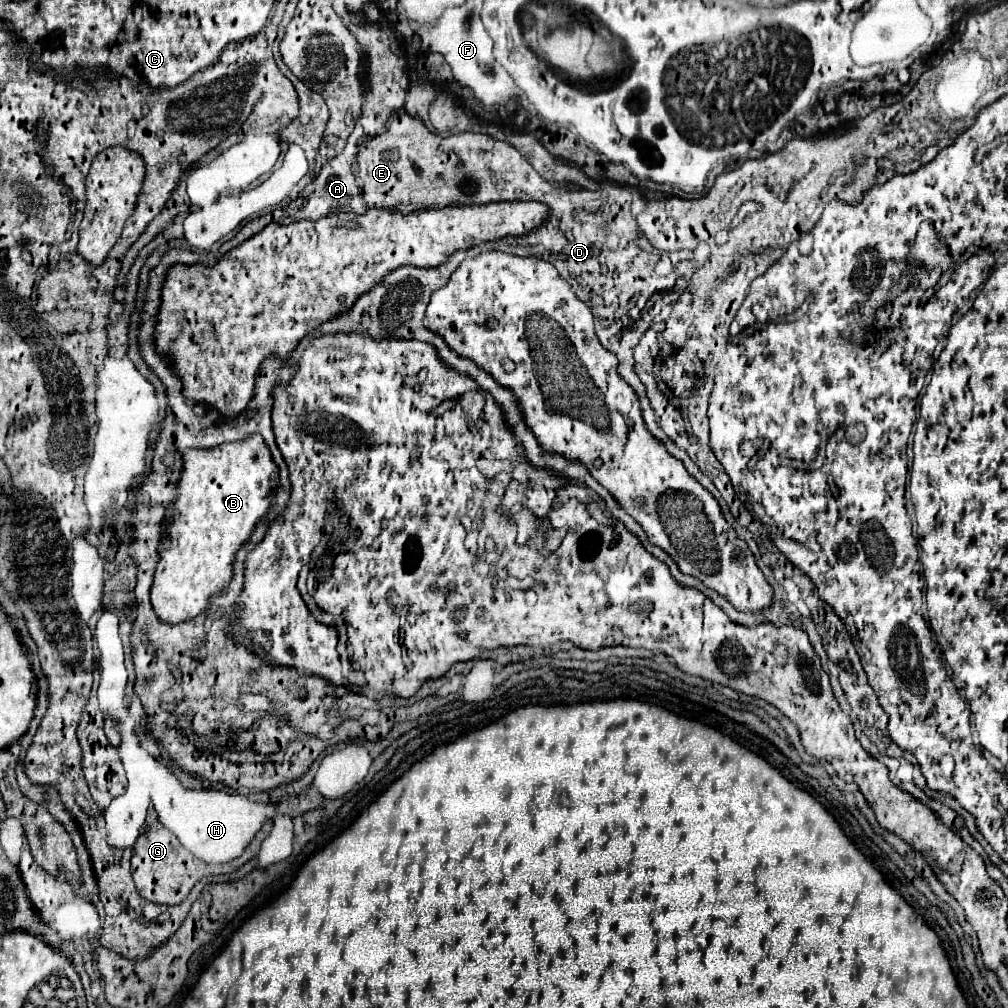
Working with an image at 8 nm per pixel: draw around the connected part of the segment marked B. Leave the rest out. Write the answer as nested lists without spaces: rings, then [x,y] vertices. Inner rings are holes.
[[[253,434],[239,442],[219,444],[205,450],[185,452],[185,472],[179,480],[179,496],[171,504],[171,528],[169,540],[161,546],[161,560],[155,568],[151,604],[163,622],[179,624],[205,614],[215,594],[227,590],[233,580],[233,564],[241,546],[255,532],[255,526],[271,510],[273,494],[279,488],[279,466],[271,458],[259,434]]]

